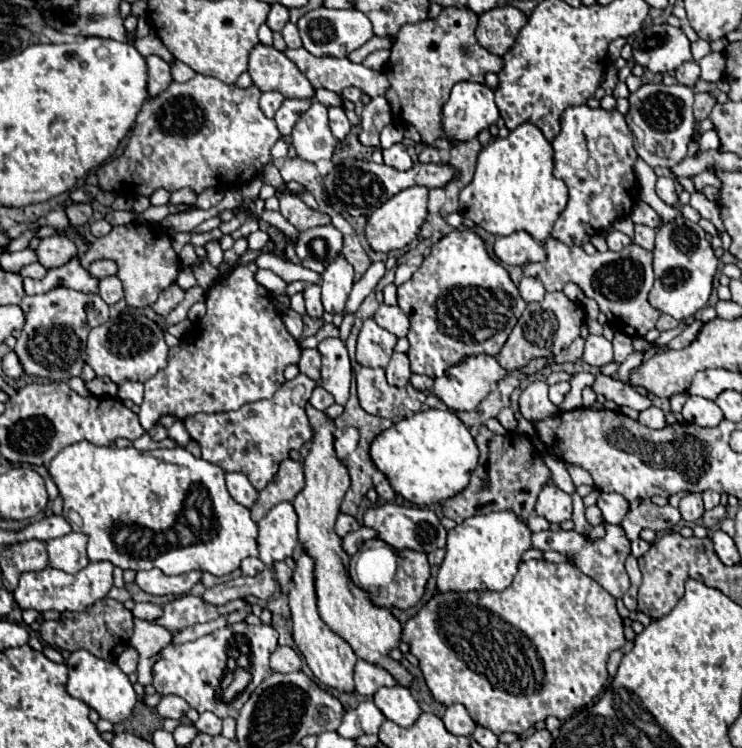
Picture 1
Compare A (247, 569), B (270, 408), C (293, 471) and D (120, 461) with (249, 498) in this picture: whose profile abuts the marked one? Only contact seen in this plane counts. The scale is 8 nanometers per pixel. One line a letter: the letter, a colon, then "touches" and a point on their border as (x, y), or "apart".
A: apart
B: touches (247, 478)
C: touches (255, 500)
D: touches (231, 495)

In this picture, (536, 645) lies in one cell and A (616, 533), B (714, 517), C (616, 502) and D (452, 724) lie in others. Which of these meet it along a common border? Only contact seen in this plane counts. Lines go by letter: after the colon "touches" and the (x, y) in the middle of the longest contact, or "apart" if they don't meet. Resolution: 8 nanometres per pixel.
A: touches (592, 579)
B: apart
C: apart
D: touches (465, 709)

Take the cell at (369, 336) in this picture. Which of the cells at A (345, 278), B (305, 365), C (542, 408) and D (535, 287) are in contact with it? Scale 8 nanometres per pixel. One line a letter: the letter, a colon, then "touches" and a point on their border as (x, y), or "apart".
A: apart
B: apart
C: apart
D: apart

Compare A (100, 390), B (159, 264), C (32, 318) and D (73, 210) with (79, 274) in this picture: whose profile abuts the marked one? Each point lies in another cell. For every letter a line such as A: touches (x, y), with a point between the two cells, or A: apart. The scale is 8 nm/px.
A: apart
B: touches (81, 264)
C: touches (63, 287)
D: apart

